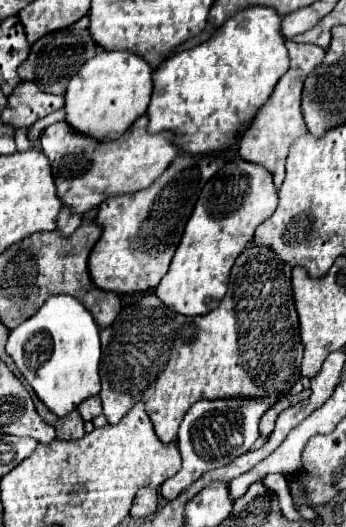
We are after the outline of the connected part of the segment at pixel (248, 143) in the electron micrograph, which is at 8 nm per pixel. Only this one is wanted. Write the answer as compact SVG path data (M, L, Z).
M286 39L286 47L290 51L290 69L280 77L268 103L260 107L258 115L250 123L248 131L244 133L240 141L240 151L238 151L242 159L264 165L274 175L276 187L280 187L284 181L284 161L286 161L292 141L306 131L306 123L302 119L302 107L300 107L304 79L312 73L312 69L316 69L318 63L322 63L324 53L326 53L322 47L314 43L294 43L292 39Z

